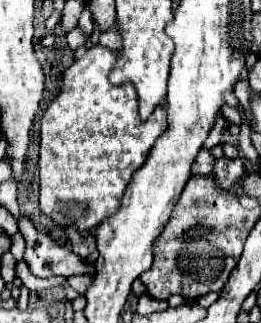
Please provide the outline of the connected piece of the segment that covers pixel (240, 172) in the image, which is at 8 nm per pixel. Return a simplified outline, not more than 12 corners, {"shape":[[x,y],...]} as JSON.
{"shape":[[221,157],[213,173],[223,189],[245,175],[243,159]]}

